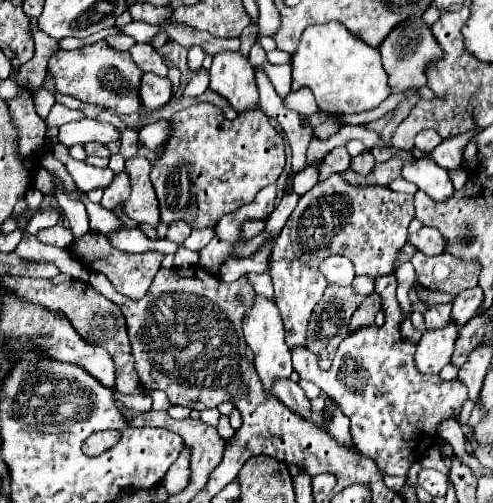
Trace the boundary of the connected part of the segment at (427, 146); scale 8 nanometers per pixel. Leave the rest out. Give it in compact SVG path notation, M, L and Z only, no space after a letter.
M424 129L416 135L416 147L424 153L430 153L442 139L438 137L438 133L434 129Z

